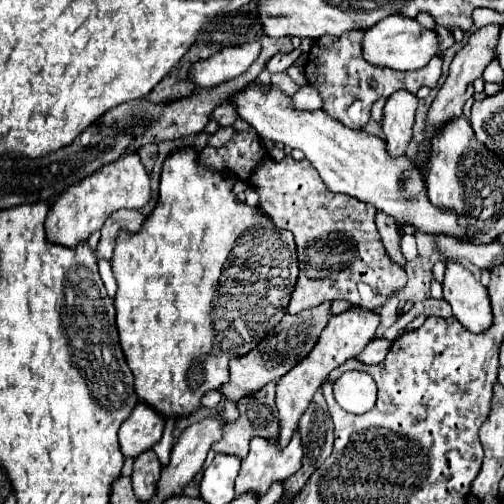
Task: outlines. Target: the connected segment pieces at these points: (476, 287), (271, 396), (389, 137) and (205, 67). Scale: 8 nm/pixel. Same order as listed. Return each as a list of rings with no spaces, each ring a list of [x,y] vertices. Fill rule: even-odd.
[[[447,263],[443,279],[443,297],[451,303],[453,315],[473,333],[481,333],[491,325],[491,305],[487,289],[475,281],[473,273],[461,263]]]
[[[275,381],[259,389],[257,393],[245,397],[237,403],[239,417],[223,427],[223,437],[213,443],[213,451],[227,453],[243,459],[249,453],[251,437],[273,439],[279,433],[277,407],[275,407]]]
[[[397,91],[393,97],[385,101],[383,107],[383,131],[387,149],[391,155],[403,155],[411,137],[413,137],[413,121],[415,121],[417,97],[409,91]]]
[[[251,41],[241,47],[225,47],[213,57],[193,63],[193,69],[189,69],[189,81],[195,87],[211,89],[229,79],[235,79],[249,69],[249,65],[257,59],[259,51],[259,41]]]

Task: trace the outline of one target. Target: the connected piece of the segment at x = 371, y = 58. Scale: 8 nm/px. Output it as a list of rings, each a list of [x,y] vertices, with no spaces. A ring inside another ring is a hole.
[[[391,15],[365,31],[363,57],[369,63],[379,65],[379,67],[391,67],[397,71],[415,71],[415,69],[421,69],[425,63],[429,63],[433,57],[437,57],[441,53],[439,43],[441,43],[441,39],[439,39],[437,31],[421,27],[417,23],[417,19],[409,21],[409,17]]]

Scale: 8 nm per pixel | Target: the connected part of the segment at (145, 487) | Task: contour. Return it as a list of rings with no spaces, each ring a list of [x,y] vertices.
[[[149,449],[145,453],[141,453],[135,463],[133,463],[133,489],[139,501],[149,501],[149,497],[155,495],[155,487],[157,487],[157,479],[161,473],[161,463],[157,459],[157,455]]]

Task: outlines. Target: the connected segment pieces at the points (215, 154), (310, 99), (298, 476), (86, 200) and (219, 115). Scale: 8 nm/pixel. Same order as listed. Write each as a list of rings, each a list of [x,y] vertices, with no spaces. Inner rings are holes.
[[[239,131],[219,149],[207,145],[201,151],[201,161],[253,185],[261,195],[259,209],[279,229],[293,231],[299,253],[299,279],[287,313],[297,315],[303,309],[335,299],[373,311],[395,291],[405,287],[405,269],[393,263],[381,245],[375,225],[377,209],[369,203],[357,201],[355,197],[325,189],[325,183],[317,177],[317,171],[309,165],[309,161],[295,161],[291,155],[285,155],[281,161],[273,161],[265,153],[255,131]]]
[[[303,85],[299,87],[299,91],[291,97],[291,103],[295,109],[307,109],[307,111],[313,111],[313,109],[321,109],[321,95],[317,93],[317,89],[313,89],[311,85]]]
[[[323,385],[313,395],[309,409],[301,417],[299,433],[303,439],[303,467],[285,481],[285,493],[299,493],[311,473],[323,465],[323,461],[333,451],[333,419],[329,417],[329,407],[321,393]]]
[[[125,153],[117,161],[103,165],[95,173],[69,185],[57,197],[45,221],[49,241],[61,243],[65,247],[75,247],[81,239],[87,239],[93,231],[99,231],[113,211],[143,207],[149,199],[149,193],[149,175],[141,163],[141,157],[137,153]]]
[[[227,101],[227,103],[219,105],[219,107],[213,111],[211,119],[219,121],[223,127],[227,127],[227,125],[233,125],[233,123],[239,119],[239,115],[237,115],[237,107],[235,107],[233,103],[229,105],[229,101]]]

